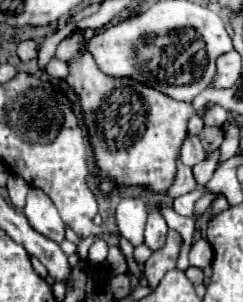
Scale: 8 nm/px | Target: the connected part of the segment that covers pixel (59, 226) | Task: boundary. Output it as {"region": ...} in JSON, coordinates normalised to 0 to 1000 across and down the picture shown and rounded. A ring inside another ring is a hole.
{"region":[[[123,619],[115,652],[107,652],[107,685],[99,712],[115,719],[115,738],[132,758],[148,758],[165,778],[247,805],[263,791],[263,732],[247,725],[239,692],[206,666],[206,652],[148,626]]]}

